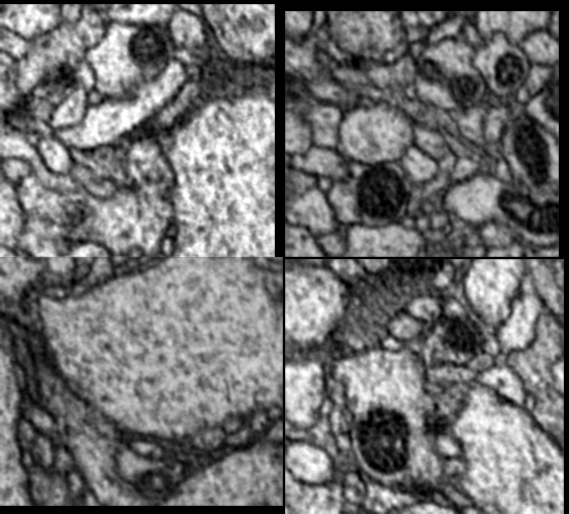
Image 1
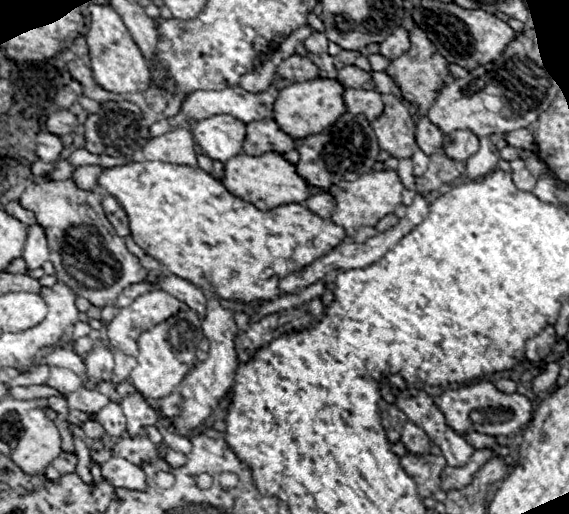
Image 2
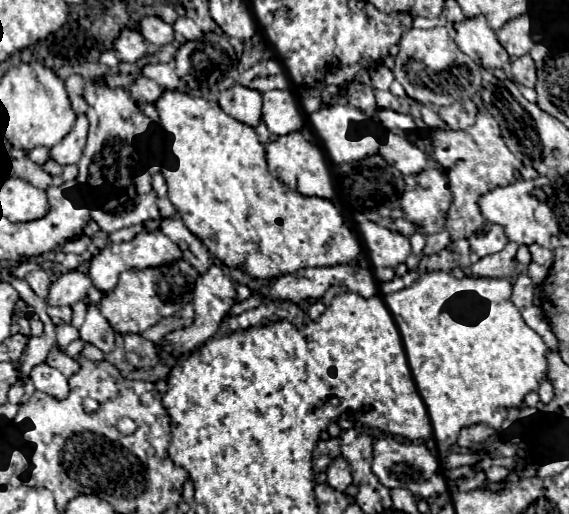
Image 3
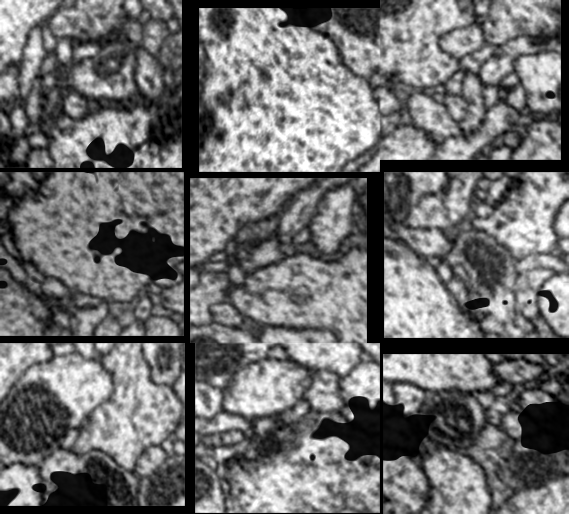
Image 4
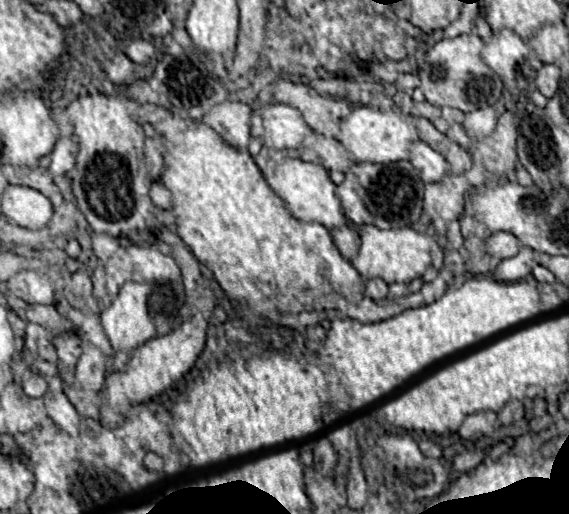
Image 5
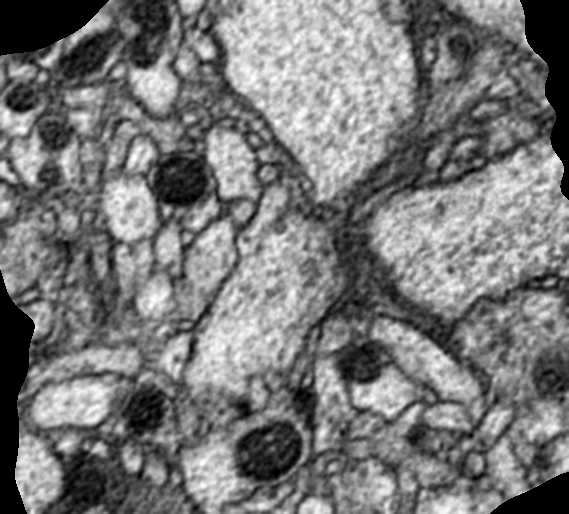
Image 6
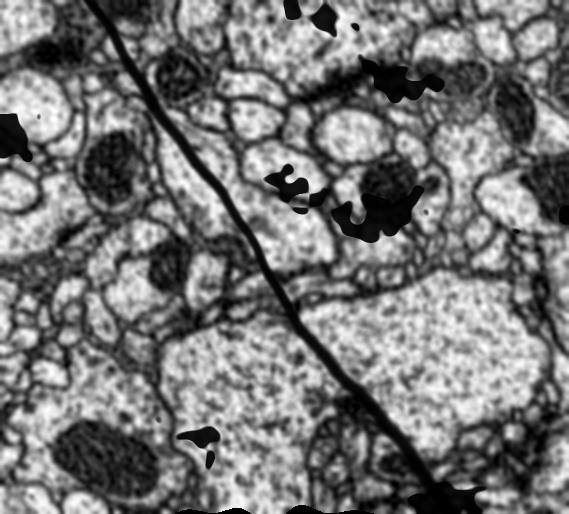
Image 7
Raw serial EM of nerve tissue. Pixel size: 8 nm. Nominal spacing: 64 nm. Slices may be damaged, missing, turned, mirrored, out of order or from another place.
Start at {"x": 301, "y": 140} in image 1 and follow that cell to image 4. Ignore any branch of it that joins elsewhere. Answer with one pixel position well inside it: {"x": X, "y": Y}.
{"x": 371, "y": 385}

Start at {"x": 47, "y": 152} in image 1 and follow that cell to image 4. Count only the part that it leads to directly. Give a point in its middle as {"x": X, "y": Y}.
{"x": 464, "y": 40}

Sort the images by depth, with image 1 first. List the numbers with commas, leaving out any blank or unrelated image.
1, 6, 5, 2, 3, 7, 4

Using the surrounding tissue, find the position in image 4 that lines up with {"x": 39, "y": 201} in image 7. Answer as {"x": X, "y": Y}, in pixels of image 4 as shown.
{"x": 547, "y": 216}

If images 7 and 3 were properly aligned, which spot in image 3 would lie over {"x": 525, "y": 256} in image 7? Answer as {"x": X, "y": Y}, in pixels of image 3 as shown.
{"x": 530, "y": 264}

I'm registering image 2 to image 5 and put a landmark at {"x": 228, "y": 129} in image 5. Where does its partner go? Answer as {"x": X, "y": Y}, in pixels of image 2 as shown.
{"x": 175, "y": 158}

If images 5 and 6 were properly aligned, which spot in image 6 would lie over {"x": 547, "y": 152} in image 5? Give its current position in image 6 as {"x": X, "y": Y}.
{"x": 86, "y": 55}

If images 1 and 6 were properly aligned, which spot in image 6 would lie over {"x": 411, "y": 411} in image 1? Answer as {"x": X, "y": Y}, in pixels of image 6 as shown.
{"x": 233, "y": 435}

